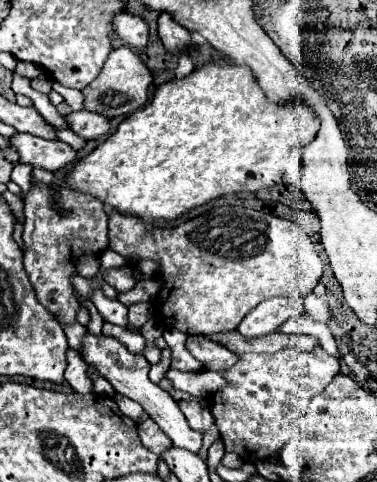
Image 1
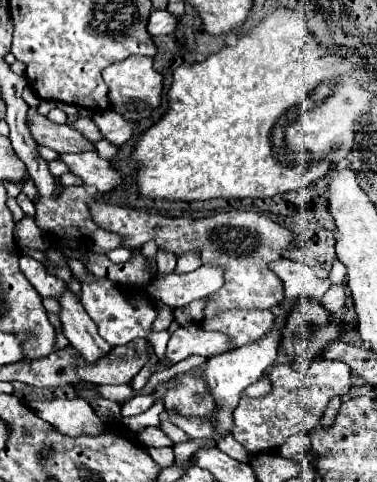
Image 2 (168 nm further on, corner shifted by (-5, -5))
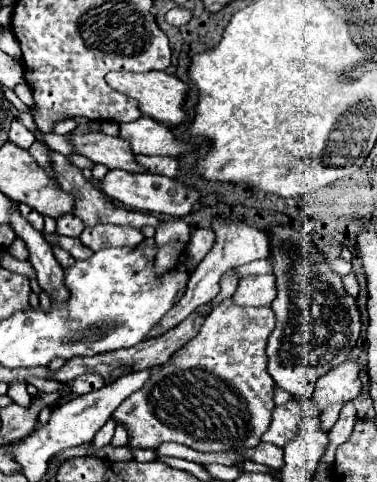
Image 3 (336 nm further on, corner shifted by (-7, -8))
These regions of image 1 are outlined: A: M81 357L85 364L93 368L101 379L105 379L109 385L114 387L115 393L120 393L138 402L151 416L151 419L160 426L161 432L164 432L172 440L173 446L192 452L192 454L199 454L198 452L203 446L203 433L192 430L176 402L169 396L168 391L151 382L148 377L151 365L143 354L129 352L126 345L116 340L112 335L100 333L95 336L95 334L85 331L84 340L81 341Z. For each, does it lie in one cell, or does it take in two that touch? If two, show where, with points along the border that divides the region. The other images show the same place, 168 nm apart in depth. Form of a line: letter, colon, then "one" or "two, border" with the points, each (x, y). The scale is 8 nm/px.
A: one

